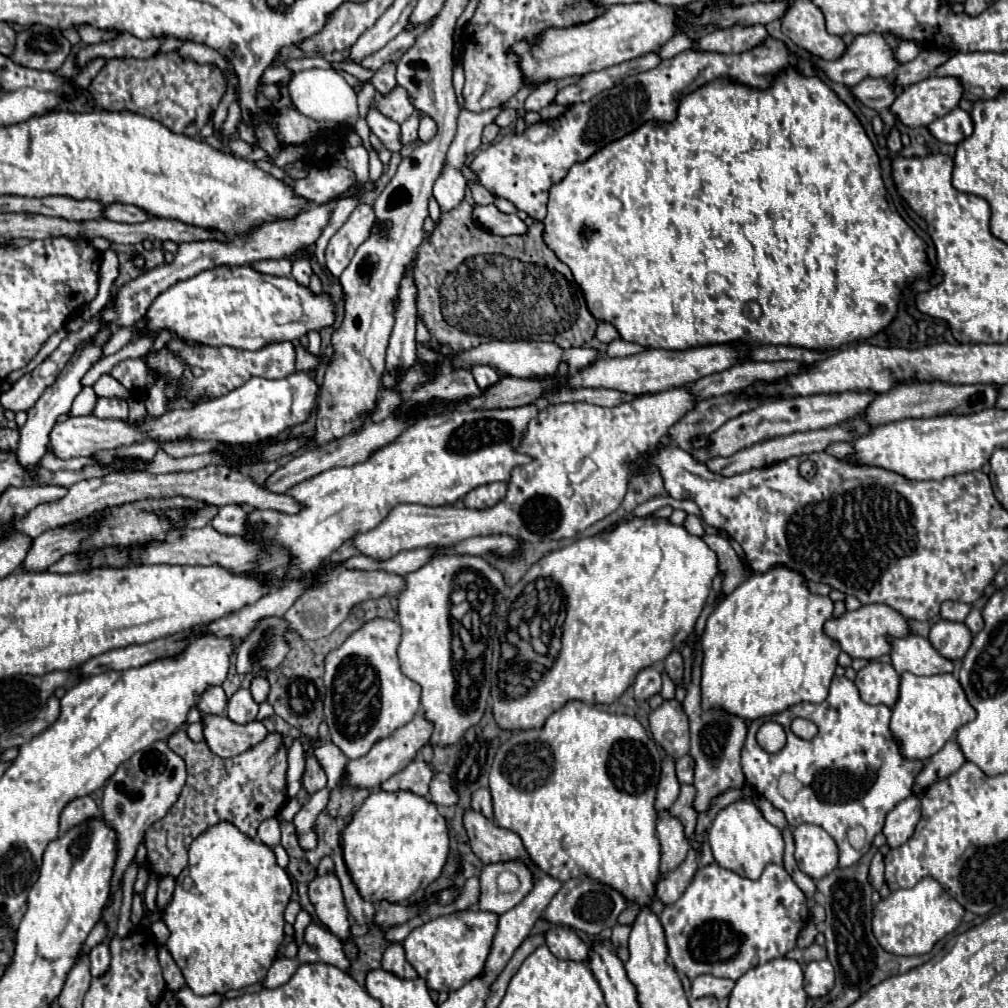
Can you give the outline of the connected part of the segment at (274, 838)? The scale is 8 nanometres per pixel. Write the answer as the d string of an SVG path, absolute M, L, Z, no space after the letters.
M267 818L267 820L263 820L261 826L259 826L257 836L259 836L259 840L261 840L263 844L267 844L267 846L277 846L277 844L279 844L279 838L281 838L277 818Z

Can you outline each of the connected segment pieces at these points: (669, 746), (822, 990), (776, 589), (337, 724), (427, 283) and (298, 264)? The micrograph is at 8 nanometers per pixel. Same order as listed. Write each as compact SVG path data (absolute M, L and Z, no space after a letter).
M665 700L649 714L649 728L653 738L675 760L689 752L689 720L679 700Z
M815 960L805 966L805 992L811 998L827 996L835 982L835 970L829 960Z
M777 564L767 572L757 572L741 582L707 618L701 636L701 704L705 708L725 708L745 720L777 714L797 702L821 702L829 694L829 684L837 668L841 646L825 634L825 622L833 616L833 600L813 594L801 572Z
M373 618L355 630L339 648L325 656L325 720L329 724L331 742L349 760L365 756L375 740L391 736L399 726L405 726L421 708L421 686L407 678L397 664L399 638L401 626L397 620Z
M459 204L453 210L441 212L435 230L425 236L413 260L405 266L405 274L413 276L417 286L417 318L425 322L431 338L455 350L469 350L471 346L493 340L547 340L563 348L583 346L597 330L597 320L589 312L581 288L573 282L571 270L547 246L543 222L535 222L519 236L497 236L479 228L471 218L471 208Z
M295 260L292 264L292 277L299 284L309 284L309 276L311 276L311 264L307 260Z

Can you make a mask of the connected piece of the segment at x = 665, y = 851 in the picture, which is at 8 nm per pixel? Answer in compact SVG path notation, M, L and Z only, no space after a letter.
M669 810L657 812L657 838L661 844L661 872L675 870L689 852L689 838L683 824Z

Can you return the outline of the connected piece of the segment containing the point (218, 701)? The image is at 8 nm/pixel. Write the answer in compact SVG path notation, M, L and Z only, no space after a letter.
M221 686L209 688L209 692L205 692L205 696L197 704L197 708L203 714L223 714L227 708L227 696L225 696L223 688Z

